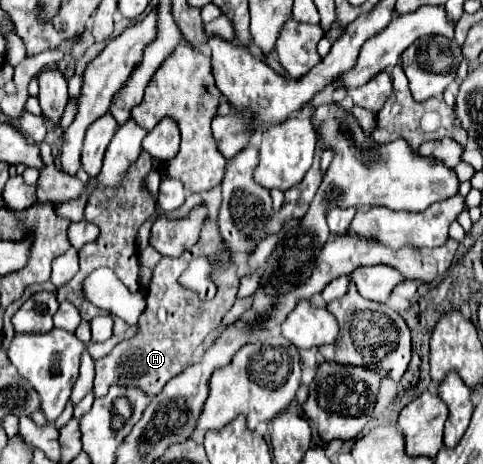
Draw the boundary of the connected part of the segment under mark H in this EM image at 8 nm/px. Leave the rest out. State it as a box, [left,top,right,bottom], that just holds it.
[94,216,240,396]

